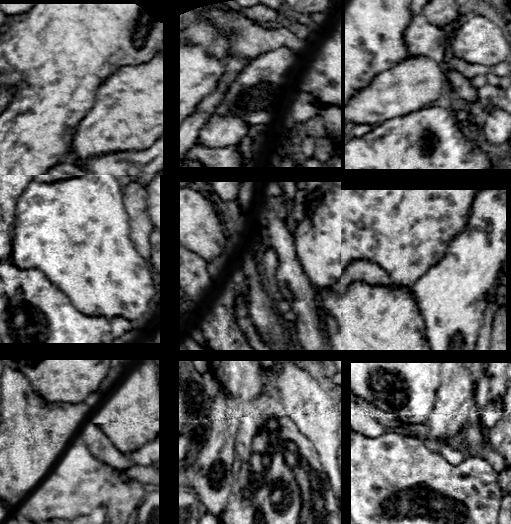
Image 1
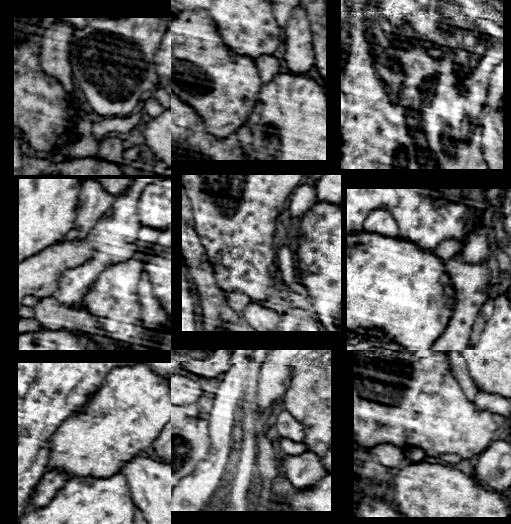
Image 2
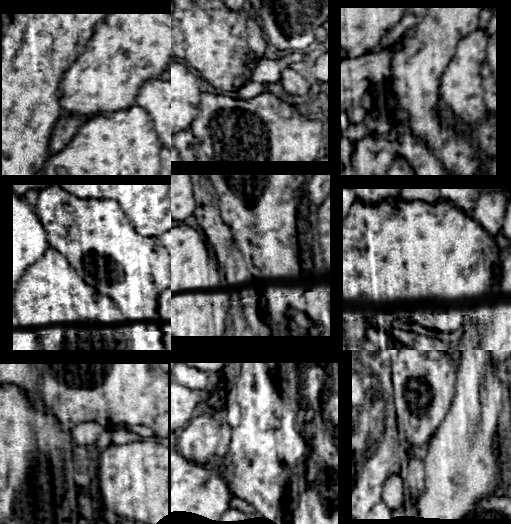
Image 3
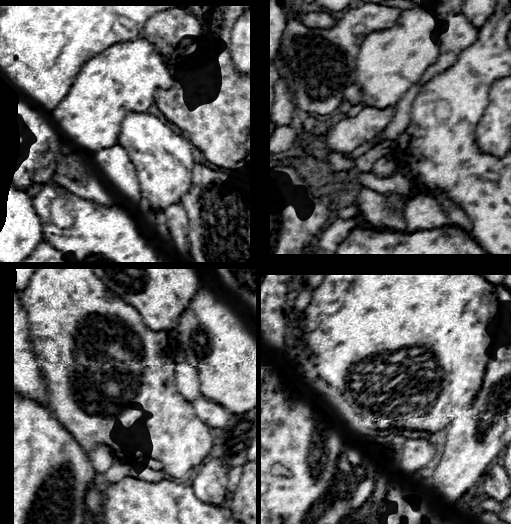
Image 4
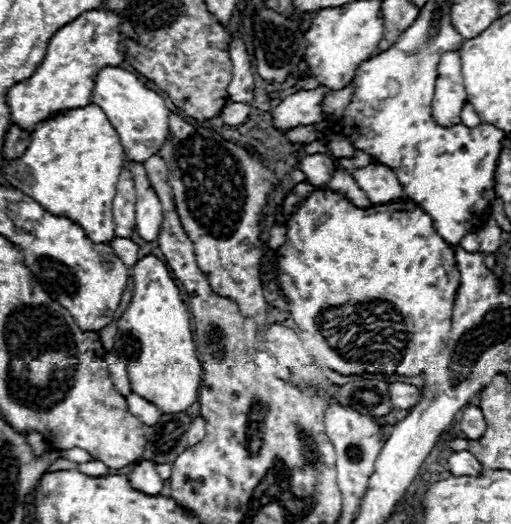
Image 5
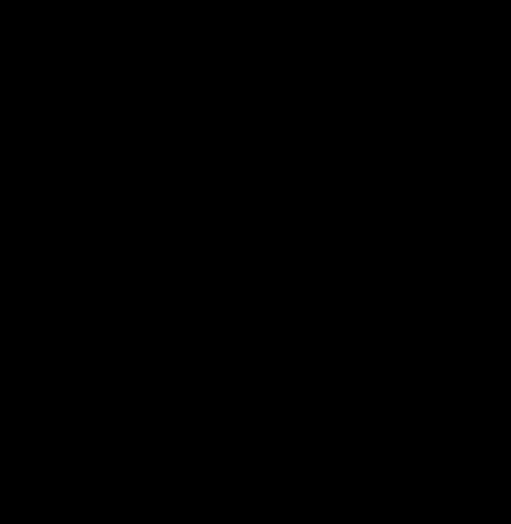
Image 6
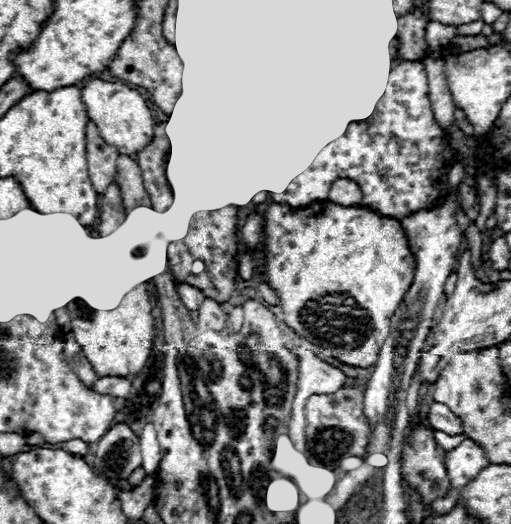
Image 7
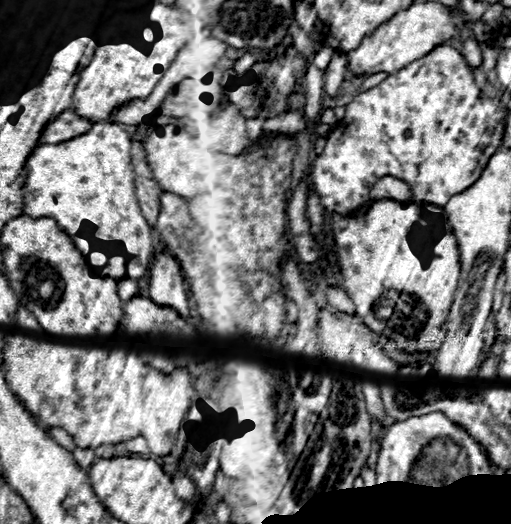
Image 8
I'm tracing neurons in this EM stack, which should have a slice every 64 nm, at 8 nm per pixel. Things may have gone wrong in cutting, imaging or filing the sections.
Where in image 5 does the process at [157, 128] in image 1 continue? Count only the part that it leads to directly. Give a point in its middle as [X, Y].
[80, 50]

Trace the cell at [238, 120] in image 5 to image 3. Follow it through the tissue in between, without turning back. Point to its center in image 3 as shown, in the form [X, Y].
[267, 70]

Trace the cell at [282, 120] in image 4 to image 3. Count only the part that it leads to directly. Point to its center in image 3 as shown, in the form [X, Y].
[258, 45]

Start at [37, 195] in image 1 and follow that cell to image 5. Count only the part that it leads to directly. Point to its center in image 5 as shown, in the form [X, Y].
[72, 167]

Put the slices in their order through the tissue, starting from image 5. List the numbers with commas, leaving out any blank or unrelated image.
5, 4, 3, 2, 7, 8, 1

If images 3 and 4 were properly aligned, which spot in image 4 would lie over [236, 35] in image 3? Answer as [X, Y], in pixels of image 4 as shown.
[239, 113]

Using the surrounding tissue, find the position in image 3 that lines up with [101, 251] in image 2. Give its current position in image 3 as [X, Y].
[441, 37]

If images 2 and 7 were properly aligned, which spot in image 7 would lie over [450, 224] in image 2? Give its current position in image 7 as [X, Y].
[414, 187]

